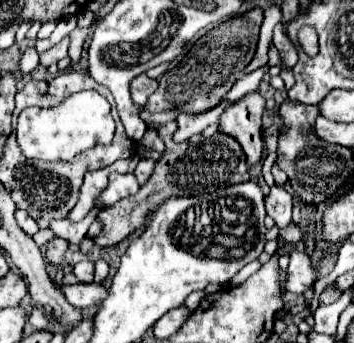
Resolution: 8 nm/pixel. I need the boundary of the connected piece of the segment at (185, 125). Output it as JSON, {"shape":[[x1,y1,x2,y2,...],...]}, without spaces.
{"shape":[[223,104,215,106,213,110,205,112,205,114,179,114,177,116,177,132,173,134,173,140,183,142,193,134,199,134,203,128,217,124,219,114,223,112]]}

